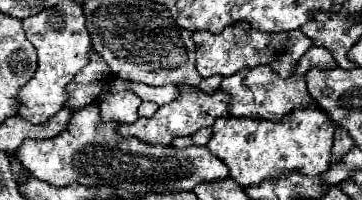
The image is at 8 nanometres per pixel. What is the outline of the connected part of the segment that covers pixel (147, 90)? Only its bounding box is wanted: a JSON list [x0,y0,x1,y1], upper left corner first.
[129,83,179,107]

